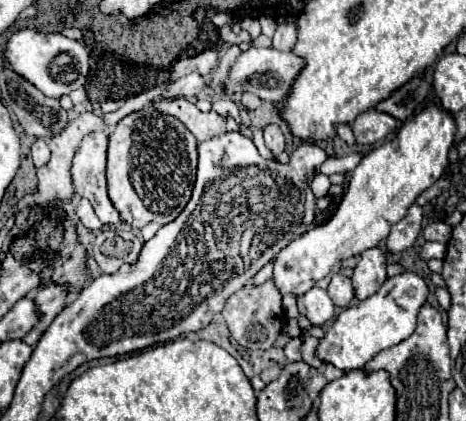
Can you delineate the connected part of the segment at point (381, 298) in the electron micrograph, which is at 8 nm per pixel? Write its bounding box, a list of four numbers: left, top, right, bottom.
[315,272,429,372]

